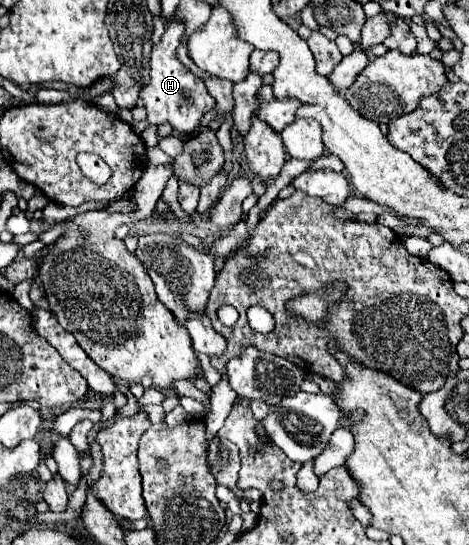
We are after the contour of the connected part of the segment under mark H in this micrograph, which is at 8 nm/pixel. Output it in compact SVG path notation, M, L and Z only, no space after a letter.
M170 19L166 21L166 31L158 45L152 47L150 57L150 83L140 91L140 99L144 101L144 109L148 111L146 121L134 121L132 129L140 135L142 125L160 125L164 121L172 123L172 127L178 131L180 137L192 135L196 125L200 123L202 115L214 109L214 99L208 95L206 85L202 79L198 79L178 57L176 49L184 35L184 21L182 19Z

